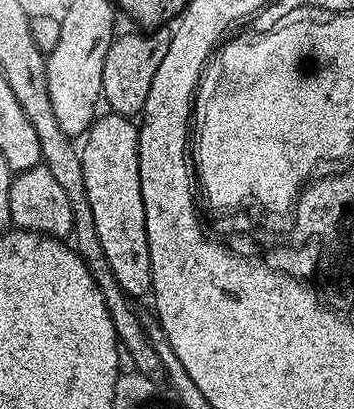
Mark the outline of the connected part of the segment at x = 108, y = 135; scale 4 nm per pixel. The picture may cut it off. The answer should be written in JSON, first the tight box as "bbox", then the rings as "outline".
{"bbox":[81,112,153,300],"outline":[[[110,112],[96,117],[81,142],[85,189],[106,259],[117,284],[132,300],[148,297],[153,284],[149,240],[145,228],[145,204],[141,200],[139,128],[123,114]]]}

